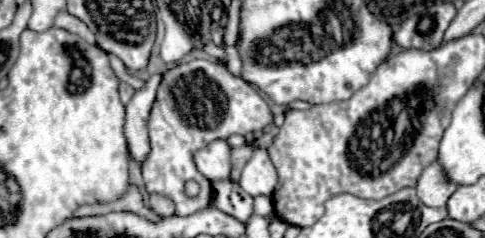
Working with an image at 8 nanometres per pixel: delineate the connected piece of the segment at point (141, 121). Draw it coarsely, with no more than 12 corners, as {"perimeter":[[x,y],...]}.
{"perimeter":[[153,74],[127,104],[129,152],[143,162],[149,152],[147,118],[161,84]]}

